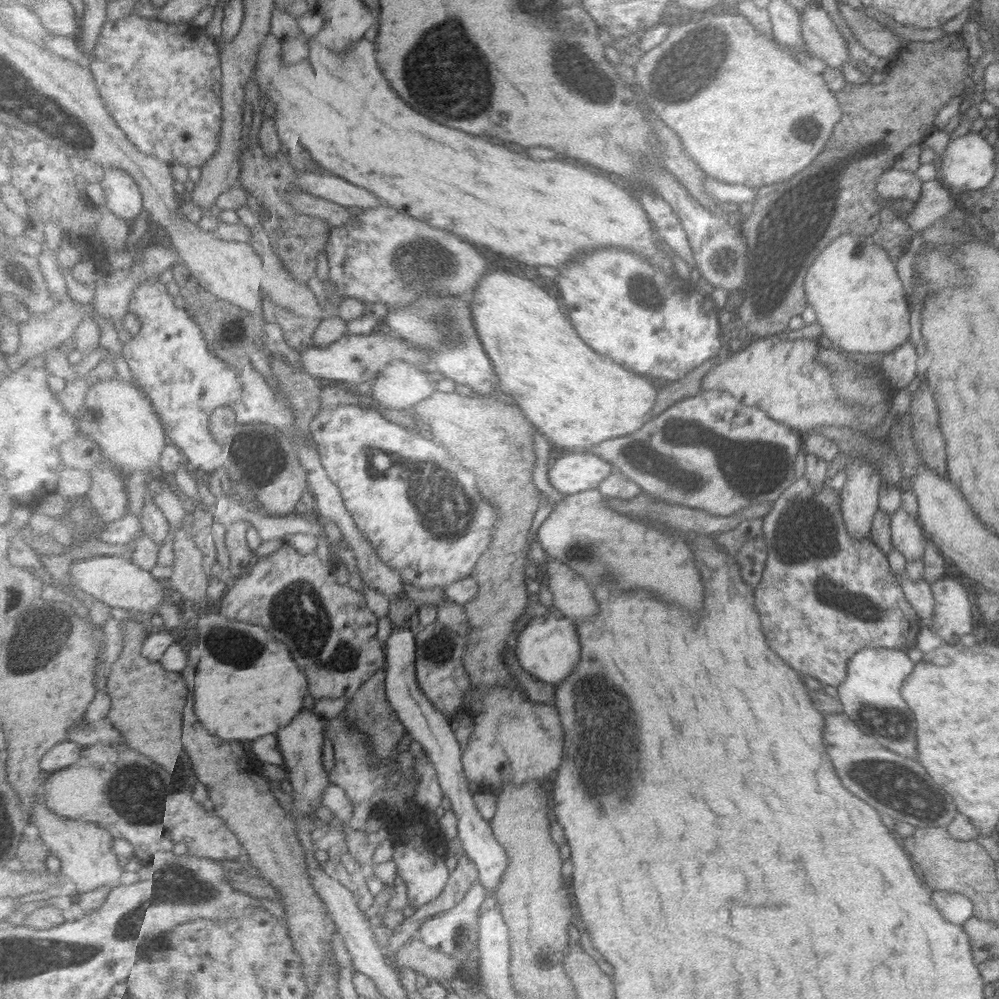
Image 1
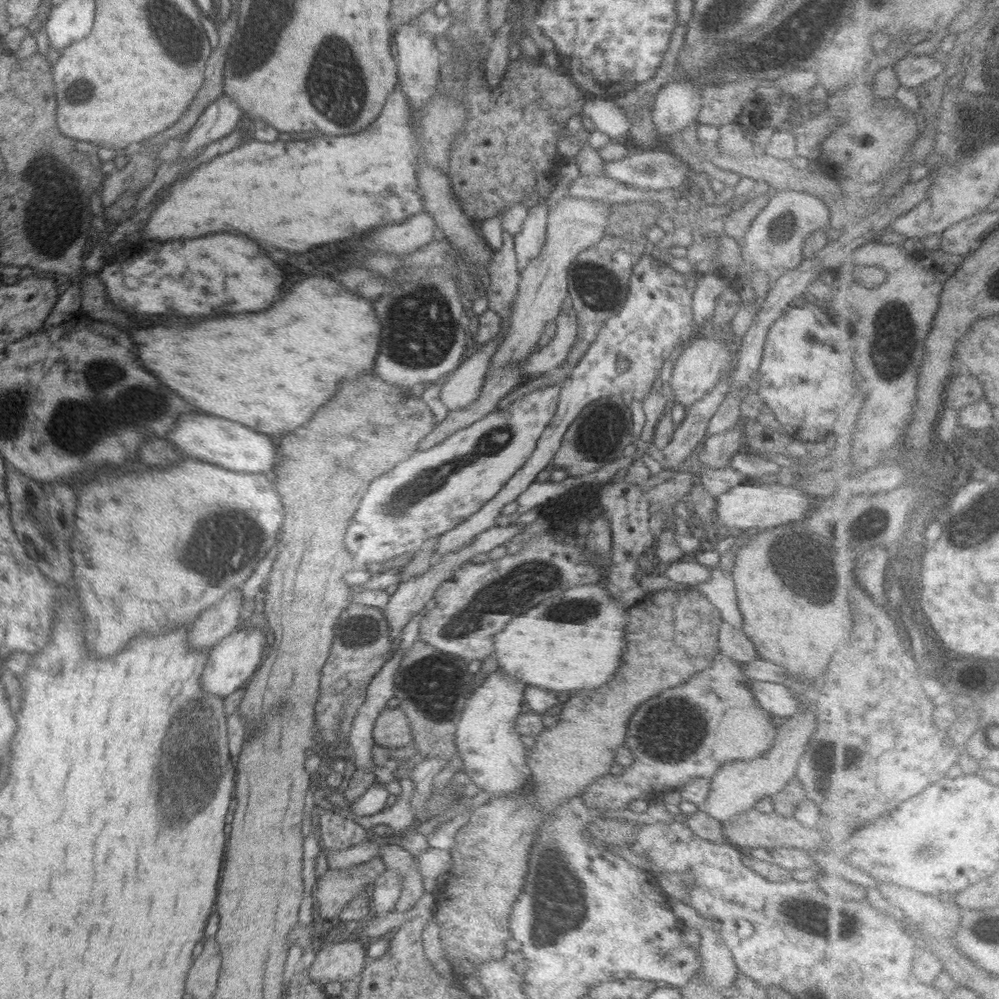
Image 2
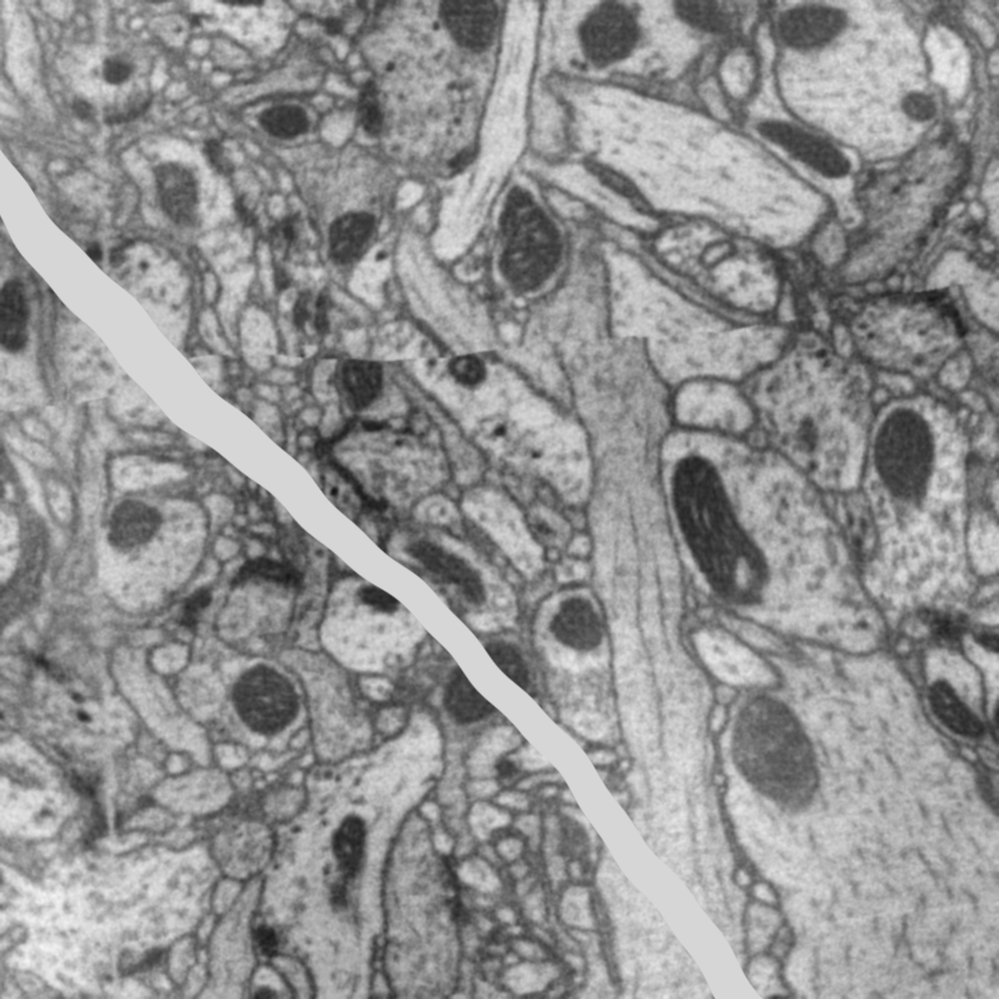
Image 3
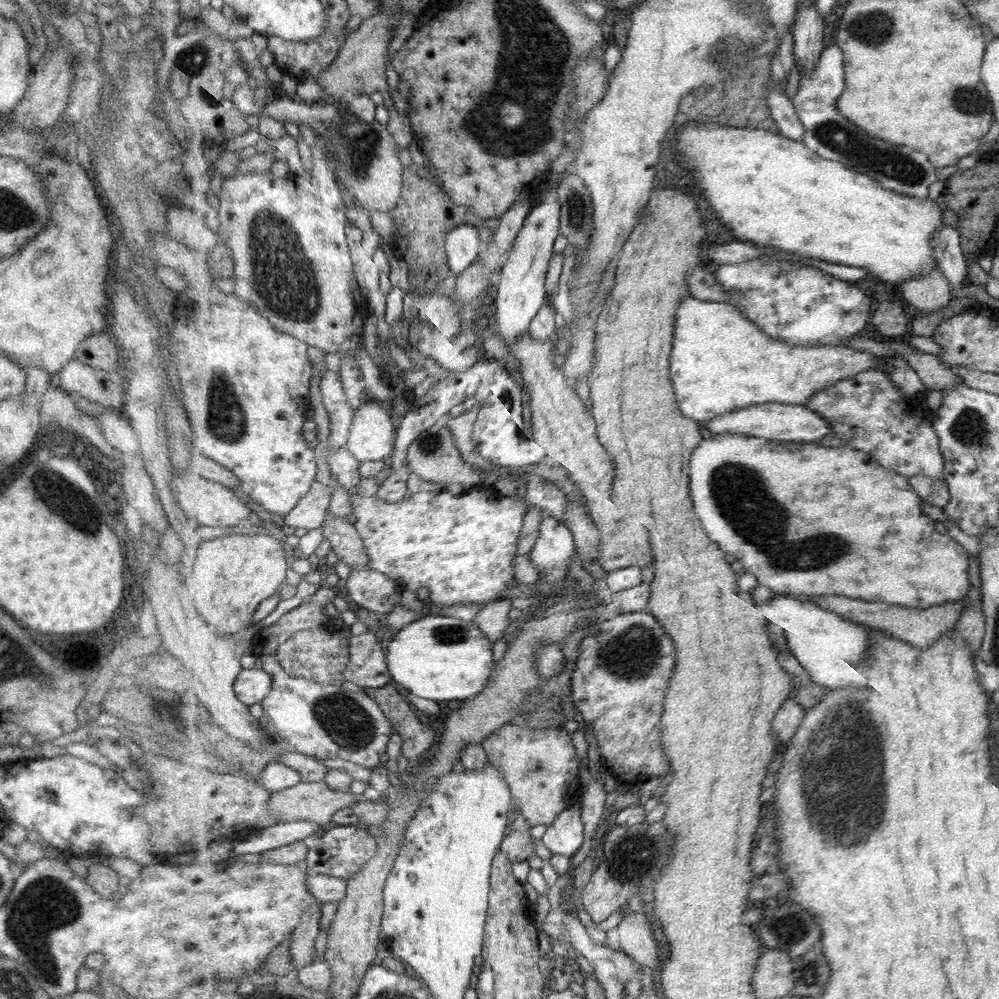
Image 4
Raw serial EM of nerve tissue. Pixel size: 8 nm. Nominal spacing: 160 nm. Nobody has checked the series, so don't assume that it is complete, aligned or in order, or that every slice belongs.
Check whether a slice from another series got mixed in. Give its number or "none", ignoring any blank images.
none

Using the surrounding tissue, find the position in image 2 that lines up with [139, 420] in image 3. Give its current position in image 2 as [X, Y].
[802, 453]

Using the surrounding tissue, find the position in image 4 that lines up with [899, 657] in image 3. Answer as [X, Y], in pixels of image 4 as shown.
[968, 601]

